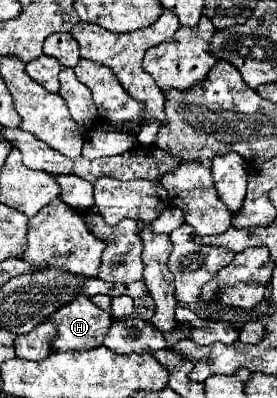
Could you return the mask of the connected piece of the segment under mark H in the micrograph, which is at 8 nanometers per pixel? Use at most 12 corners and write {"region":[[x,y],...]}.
{"region":[[87,296],[49,318],[53,352],[101,346],[113,318]]}

